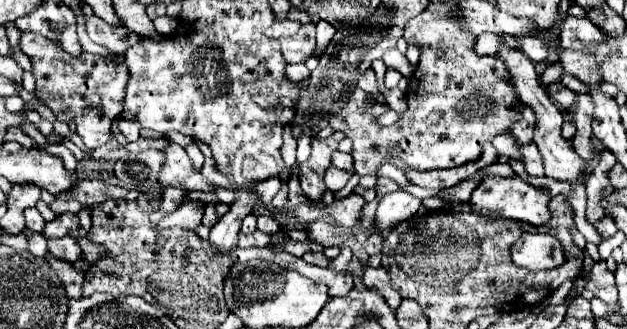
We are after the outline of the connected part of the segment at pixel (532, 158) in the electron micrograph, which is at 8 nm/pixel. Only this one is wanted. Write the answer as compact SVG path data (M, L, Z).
M514 138L516 142L516 148L520 150L522 158L524 158L524 166L526 166L526 172L532 174L532 176L542 176L544 174L544 168L542 168L542 156L540 156L540 150L534 142L520 142L518 138Z

